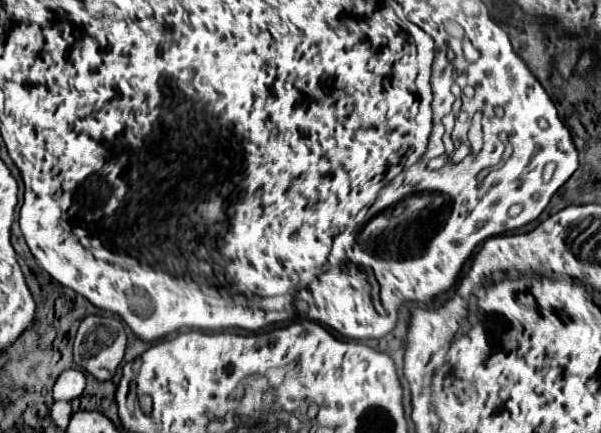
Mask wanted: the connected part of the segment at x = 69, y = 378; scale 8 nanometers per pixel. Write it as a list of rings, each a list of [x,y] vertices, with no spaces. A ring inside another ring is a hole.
[[[75,368],[65,370],[53,386],[53,398],[55,400],[75,400],[83,394],[85,386],[87,386],[87,376],[81,370],[75,370]]]

